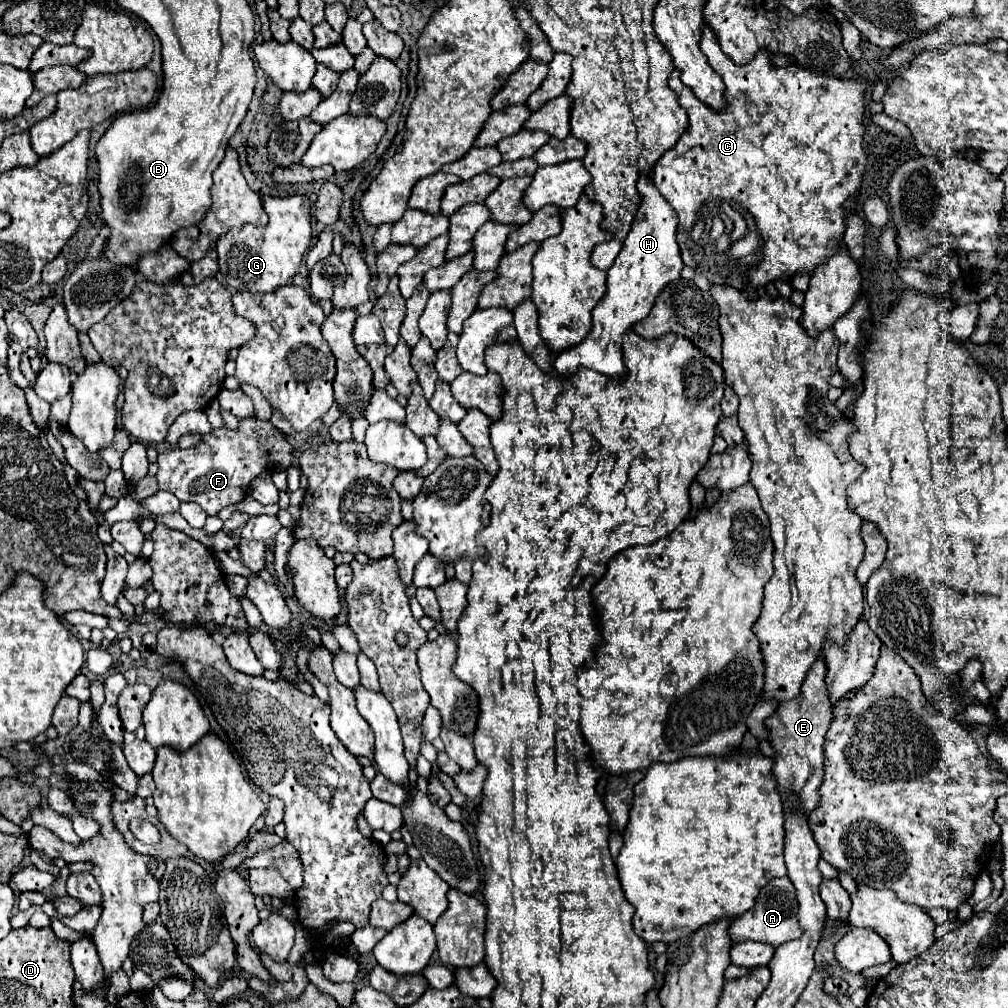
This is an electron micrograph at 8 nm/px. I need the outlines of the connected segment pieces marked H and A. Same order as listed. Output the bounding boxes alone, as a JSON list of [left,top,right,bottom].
[[553,176,683,378],[729,876,803,948]]

